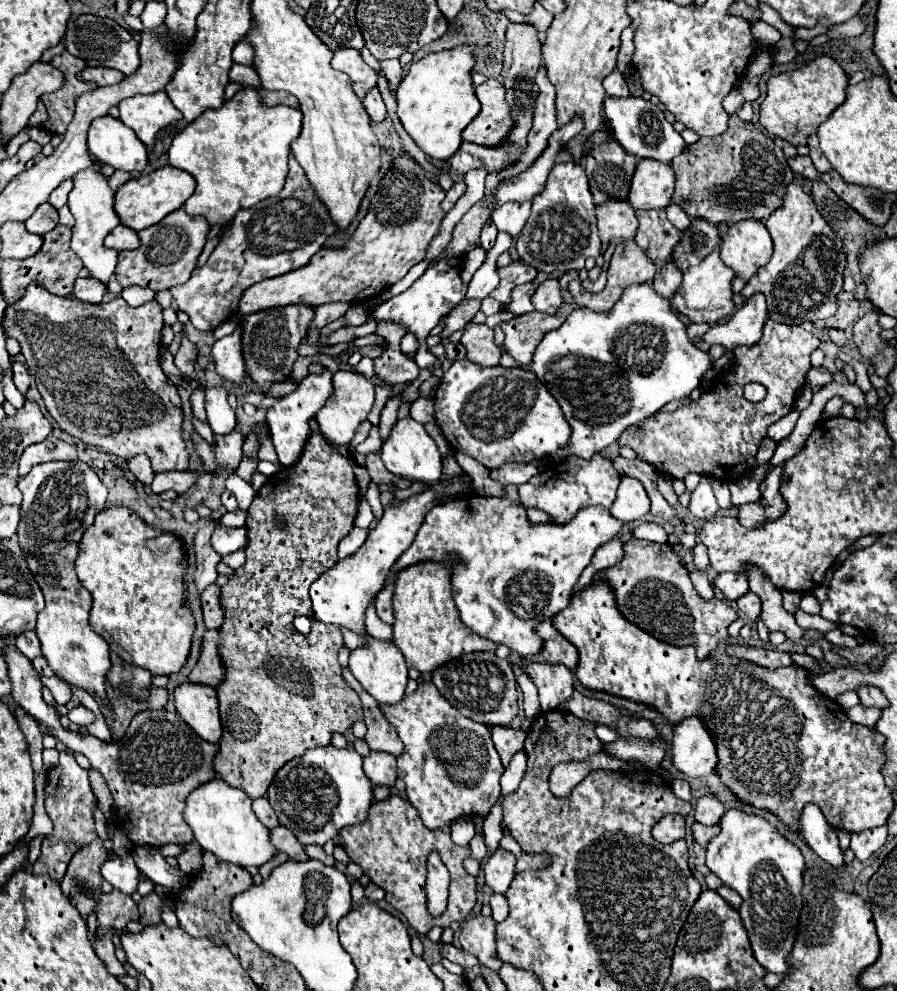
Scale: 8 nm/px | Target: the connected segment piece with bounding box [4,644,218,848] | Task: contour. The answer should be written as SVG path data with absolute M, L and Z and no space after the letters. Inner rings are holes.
M14 644L4 650L4 660L12 680L12 698L28 714L42 720L52 730L56 740L66 744L68 750L84 754L92 768L102 774L114 798L116 824L134 846L160 848L168 842L188 844L194 840L192 830L182 818L184 800L194 788L216 778L212 760L218 752L218 744L202 740L178 714L168 710L138 712L120 742L102 742L90 734L80 736L78 732L64 730L56 708L42 700L42 682L38 680L32 662L28 662L14 648Z

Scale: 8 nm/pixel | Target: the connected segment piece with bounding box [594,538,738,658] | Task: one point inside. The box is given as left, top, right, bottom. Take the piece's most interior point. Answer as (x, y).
(653, 590)

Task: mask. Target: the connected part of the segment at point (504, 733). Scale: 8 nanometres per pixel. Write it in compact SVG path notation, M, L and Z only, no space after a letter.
M490 726L490 732L492 732L494 746L496 746L498 754L500 754L502 766L506 768L508 762L512 760L512 756L524 748L526 732L524 730L506 728L506 726Z

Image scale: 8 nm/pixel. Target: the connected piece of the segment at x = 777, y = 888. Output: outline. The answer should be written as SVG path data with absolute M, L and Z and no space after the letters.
M728 810L720 820L720 834L706 848L706 866L724 886L742 896L738 914L748 932L754 958L766 972L788 974L788 954L796 940L798 918L802 912L802 874L804 858L800 850L782 838L764 818L742 810Z

